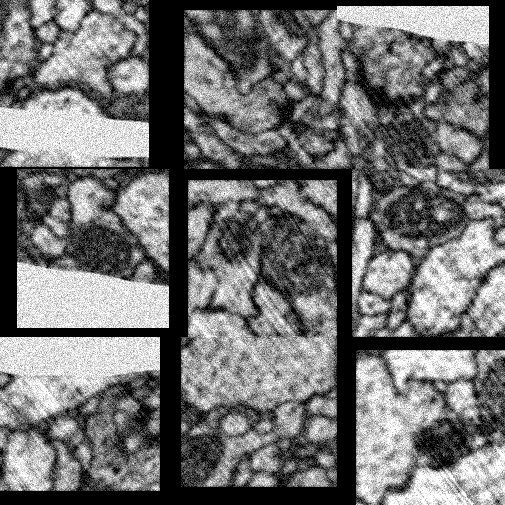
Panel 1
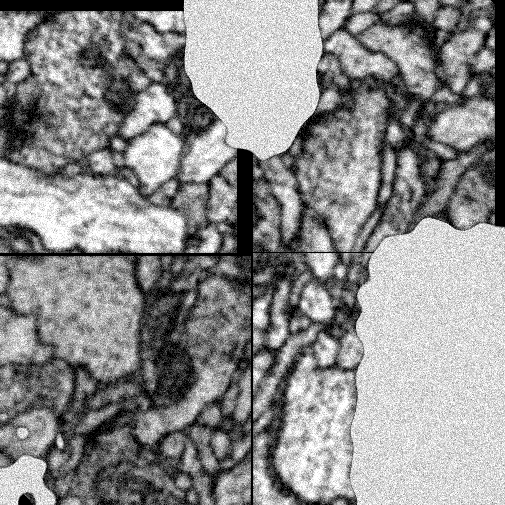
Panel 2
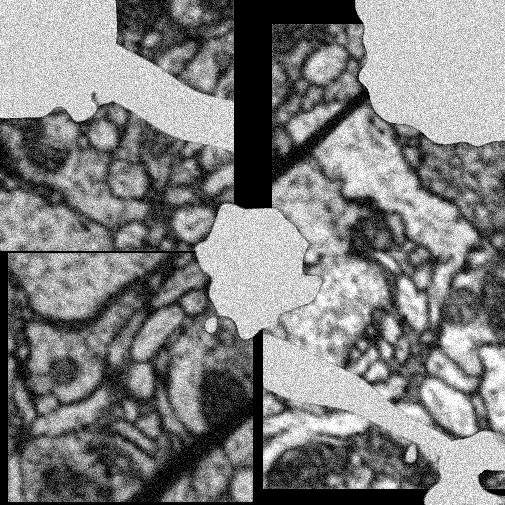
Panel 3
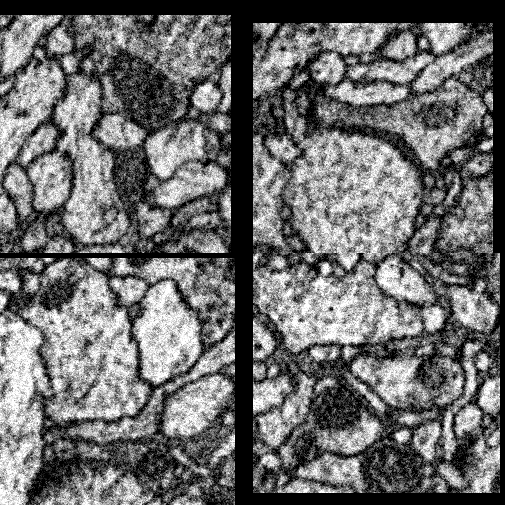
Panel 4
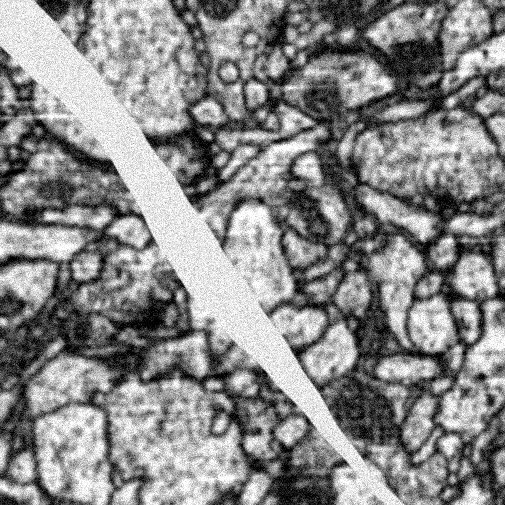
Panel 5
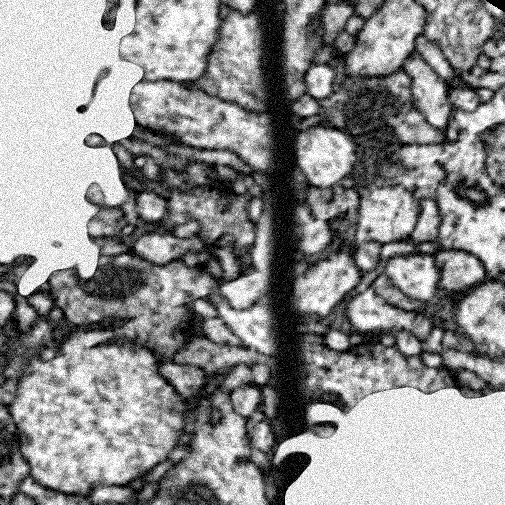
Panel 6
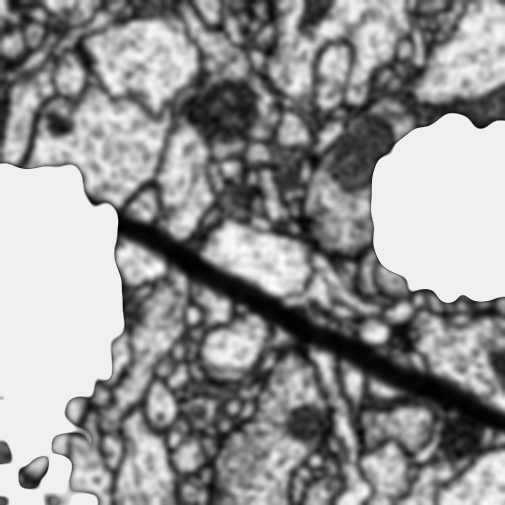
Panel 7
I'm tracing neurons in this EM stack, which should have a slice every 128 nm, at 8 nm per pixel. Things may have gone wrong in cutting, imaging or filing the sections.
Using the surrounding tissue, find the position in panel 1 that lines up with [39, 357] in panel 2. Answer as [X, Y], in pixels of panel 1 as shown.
[376, 357]

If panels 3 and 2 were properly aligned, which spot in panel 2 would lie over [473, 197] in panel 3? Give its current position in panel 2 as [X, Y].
[0, 142]

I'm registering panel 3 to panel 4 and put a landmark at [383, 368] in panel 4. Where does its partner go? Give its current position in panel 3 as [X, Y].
[222, 60]

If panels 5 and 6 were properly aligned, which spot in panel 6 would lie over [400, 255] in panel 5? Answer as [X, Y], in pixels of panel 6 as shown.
[335, 281]

